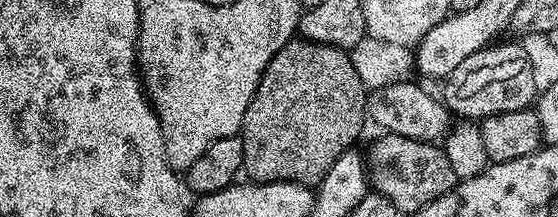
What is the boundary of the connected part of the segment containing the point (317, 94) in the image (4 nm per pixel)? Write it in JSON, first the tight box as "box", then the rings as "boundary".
{"box":[239,39,367,187],"boundary":[[[304,39],[289,41],[274,55],[271,63],[267,63],[267,67],[259,79],[257,94],[251,99],[251,103],[243,115],[243,123],[241,124],[239,136],[243,143],[244,176],[249,176],[246,178],[253,183],[296,181],[298,185],[316,187],[320,185],[321,181],[327,175],[327,171],[331,171],[335,159],[339,159],[339,155],[350,152],[350,150],[356,146],[353,144],[356,143],[357,136],[360,135],[361,128],[363,128],[364,125],[367,125],[367,86],[361,81],[358,72],[355,71],[355,67],[352,66],[350,54],[344,49],[336,49],[334,45],[320,45],[315,41],[307,41]]]}

